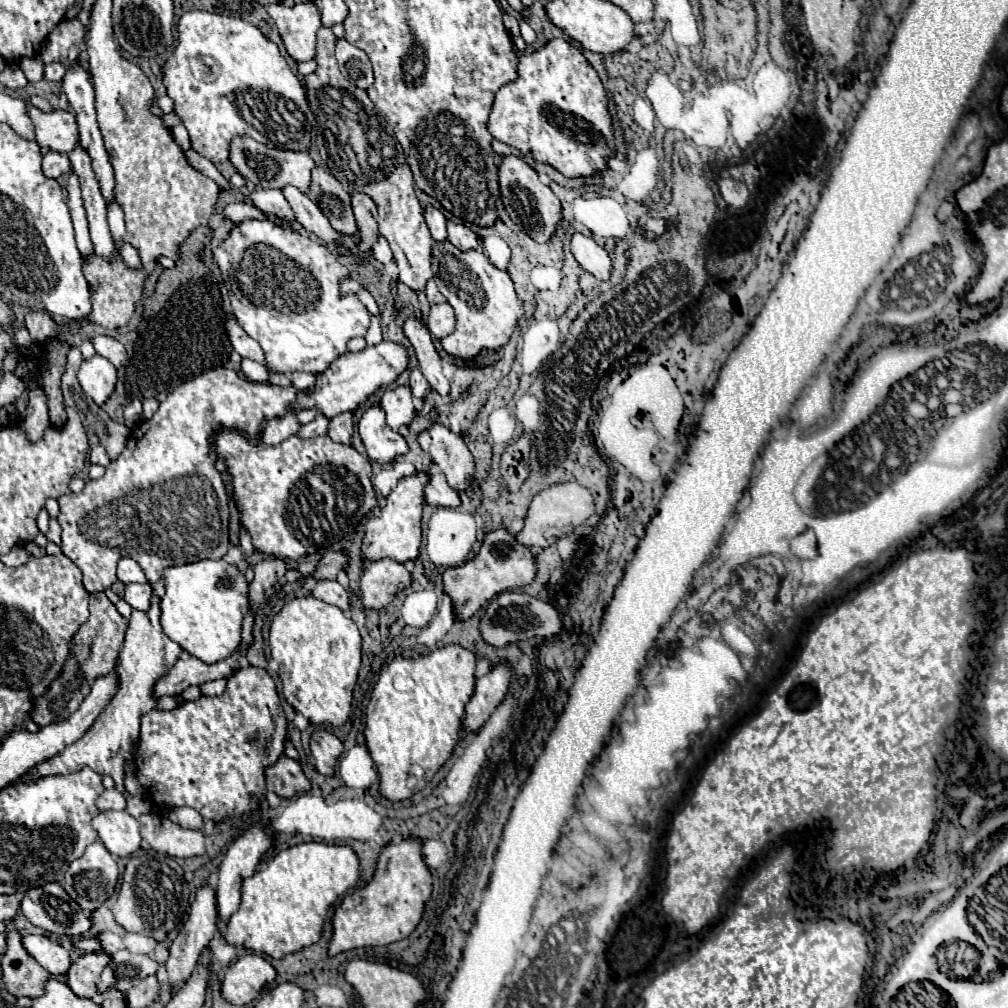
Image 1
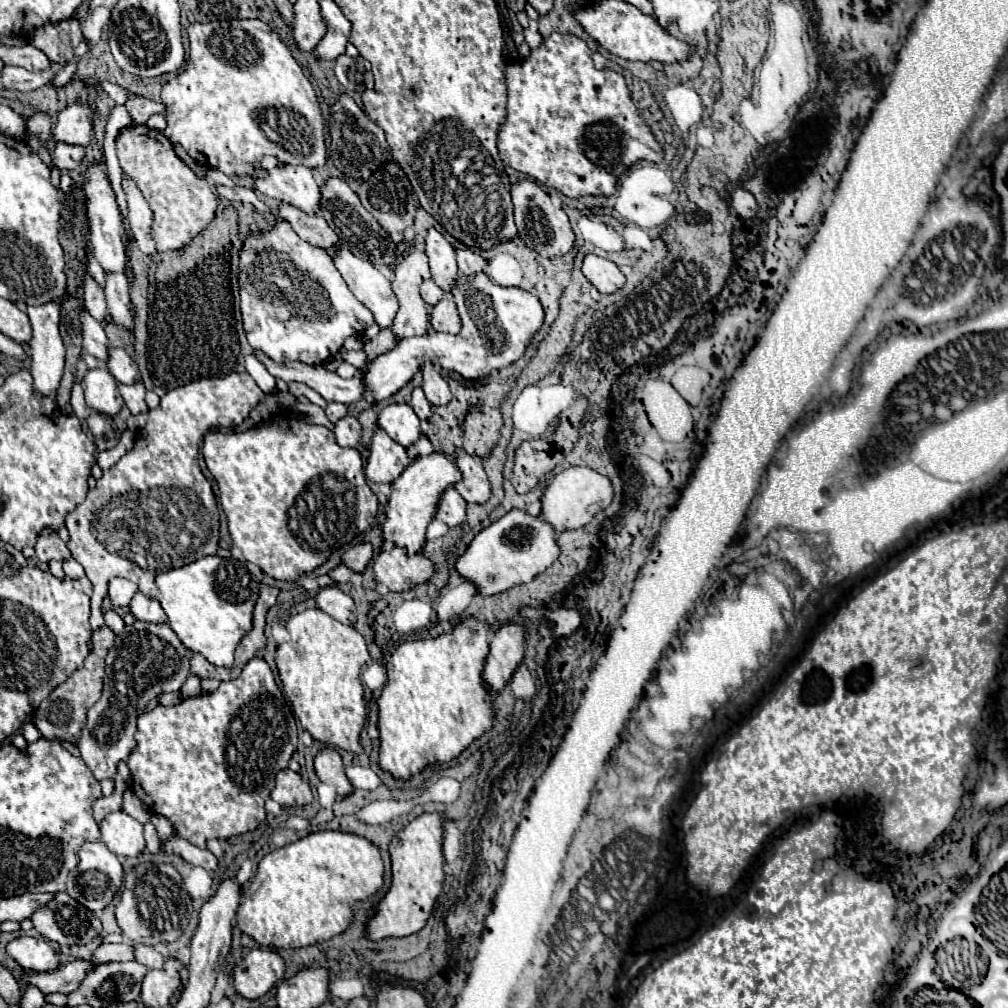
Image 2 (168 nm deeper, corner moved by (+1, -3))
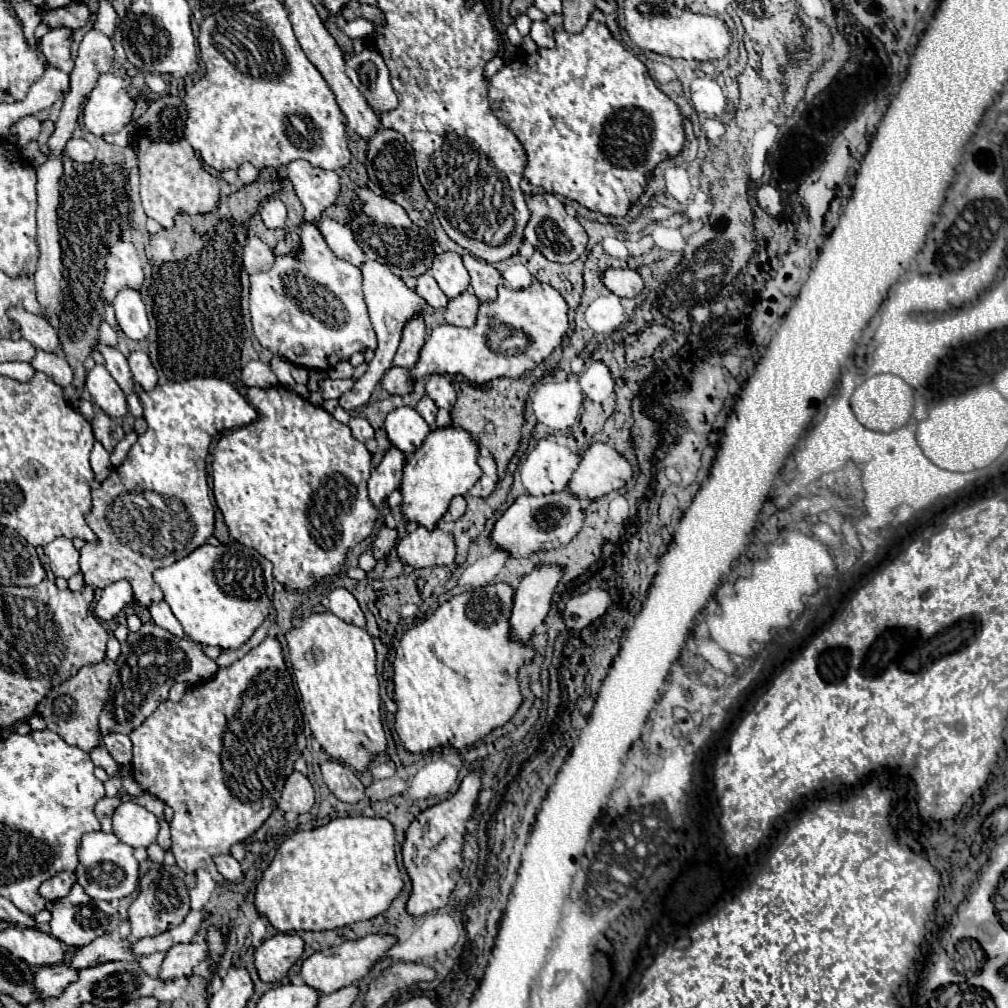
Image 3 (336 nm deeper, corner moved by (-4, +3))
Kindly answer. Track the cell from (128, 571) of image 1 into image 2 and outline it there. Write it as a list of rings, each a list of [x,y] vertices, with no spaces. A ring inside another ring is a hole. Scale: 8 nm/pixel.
[[[115,577],[109,581],[109,599],[113,607],[127,607],[135,593],[137,593],[137,587],[129,579]]]

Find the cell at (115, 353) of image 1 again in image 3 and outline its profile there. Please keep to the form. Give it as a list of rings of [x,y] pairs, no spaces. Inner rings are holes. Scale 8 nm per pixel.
[[[132,351],[128,355],[128,367],[132,371],[134,381],[140,383],[144,387],[144,391],[152,391],[156,387],[158,375],[156,375],[156,369],[152,367],[152,363],[144,351]]]

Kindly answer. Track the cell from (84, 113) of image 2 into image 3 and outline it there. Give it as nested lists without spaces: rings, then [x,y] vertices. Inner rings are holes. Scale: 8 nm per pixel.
[[[100,75],[96,87],[86,99],[86,105],[80,109],[80,119],[88,133],[100,137],[124,129],[134,107],[126,85],[130,85],[130,79],[124,75]]]

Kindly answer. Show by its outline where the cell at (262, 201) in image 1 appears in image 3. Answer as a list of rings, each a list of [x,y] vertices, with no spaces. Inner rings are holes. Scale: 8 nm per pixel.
[[[326,217],[326,219],[322,219],[318,223],[318,229],[320,229],[322,237],[326,239],[326,245],[332,249],[332,253],[336,257],[340,257],[340,259],[344,259],[344,261],[348,261],[348,263],[352,263],[356,267],[362,265],[362,261],[366,257],[360,251],[360,247],[356,245],[356,241],[354,241],[354,237],[352,237],[348,227],[344,227],[338,221]]]

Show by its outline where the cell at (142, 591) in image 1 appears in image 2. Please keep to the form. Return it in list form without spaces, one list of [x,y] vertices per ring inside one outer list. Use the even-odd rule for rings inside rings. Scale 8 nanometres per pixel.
[[[137,593],[133,599],[131,599],[131,605],[129,605],[131,613],[139,619],[139,621],[147,621],[147,623],[167,623],[167,615],[165,611],[161,609],[159,601],[157,599],[147,599],[145,595]]]

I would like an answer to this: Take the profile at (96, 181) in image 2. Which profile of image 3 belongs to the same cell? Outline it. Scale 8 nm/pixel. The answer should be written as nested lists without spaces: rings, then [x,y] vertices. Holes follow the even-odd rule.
[[[120,235],[118,243],[110,249],[106,259],[106,277],[104,277],[104,297],[112,303],[116,293],[124,287],[140,289],[144,281],[142,265],[132,243]]]

